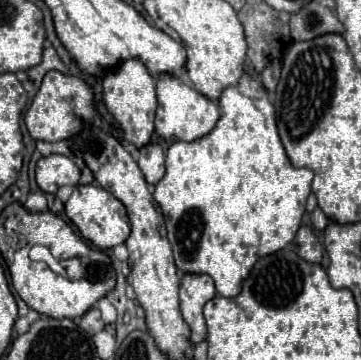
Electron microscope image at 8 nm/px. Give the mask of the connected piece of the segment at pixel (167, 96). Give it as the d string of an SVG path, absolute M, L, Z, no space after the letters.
M168 73L158 75L156 95L158 95L158 111L156 111L156 119L154 119L154 129L164 139L196 141L196 139L208 135L214 129L216 121L220 119L220 109L218 109L216 101L198 93L194 87L186 85L180 77L174 77Z

